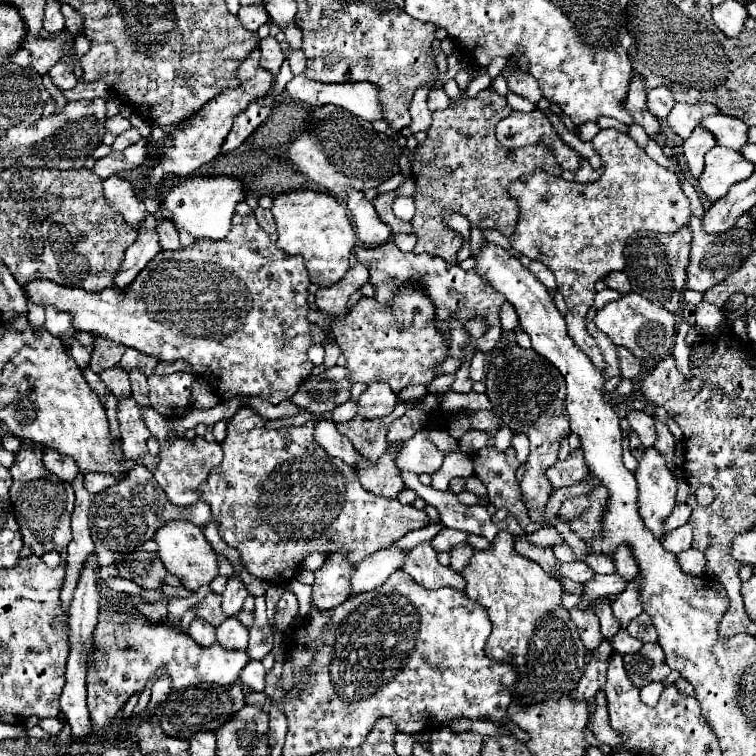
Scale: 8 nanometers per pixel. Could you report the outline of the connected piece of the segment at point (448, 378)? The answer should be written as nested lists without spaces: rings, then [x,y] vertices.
[[[437,375],[431,383],[427,383],[427,389],[429,389],[429,393],[443,395],[443,393],[449,391],[451,381],[453,381],[453,375]]]

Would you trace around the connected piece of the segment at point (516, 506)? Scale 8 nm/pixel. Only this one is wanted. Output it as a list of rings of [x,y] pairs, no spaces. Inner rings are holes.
[[[483,447],[475,451],[471,461],[475,477],[487,487],[489,501],[495,507],[505,507],[513,517],[517,517],[521,529],[525,529],[529,525],[529,513],[515,479],[515,471],[521,465],[515,457],[515,449],[509,447],[505,451],[497,451],[495,447]]]

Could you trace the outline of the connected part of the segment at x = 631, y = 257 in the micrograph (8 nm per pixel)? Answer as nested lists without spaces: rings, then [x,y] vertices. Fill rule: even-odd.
[[[683,225],[675,233],[663,233],[663,235],[661,233],[653,235],[647,231],[633,233],[625,245],[625,259],[627,259],[625,273],[631,281],[631,289],[643,295],[645,299],[665,307],[667,311],[675,313],[681,301],[683,285],[685,285],[685,271],[689,265],[691,241],[693,241],[693,231],[689,229],[689,225]]]

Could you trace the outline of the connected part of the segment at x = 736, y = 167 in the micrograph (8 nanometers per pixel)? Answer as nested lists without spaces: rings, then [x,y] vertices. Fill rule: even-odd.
[[[717,145],[705,155],[705,169],[699,177],[701,191],[709,197],[709,201],[717,201],[727,195],[731,185],[751,177],[753,169],[755,165],[739,151]]]

